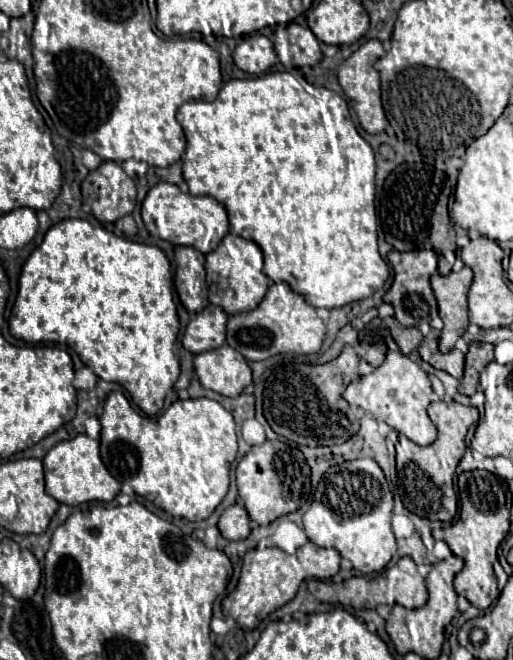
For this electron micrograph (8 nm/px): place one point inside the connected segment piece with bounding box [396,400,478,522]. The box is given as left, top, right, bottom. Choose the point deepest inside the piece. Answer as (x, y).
(426, 472)

